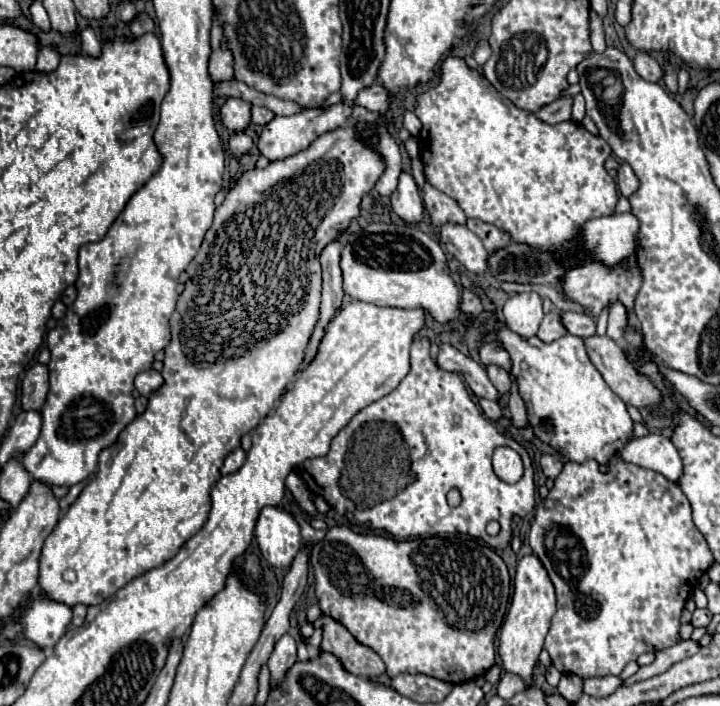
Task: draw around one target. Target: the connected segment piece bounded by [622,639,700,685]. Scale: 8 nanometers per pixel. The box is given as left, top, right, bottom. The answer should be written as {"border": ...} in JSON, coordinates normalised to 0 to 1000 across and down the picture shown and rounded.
{"border":[[[961,905],[947,908],[947,911],[942,911],[942,914],[933,914],[933,916],[922,919],[922,922],[917,922],[917,925],[911,928],[911,936],[908,936],[906,942],[889,945],[886,953],[881,953],[878,959],[867,962],[864,970],[881,970],[881,967],[894,965],[894,962],[900,962],[900,959],[917,956],[917,953],[922,953],[931,942],[936,942],[936,939],[942,939],[942,936],[964,928],[967,922],[972,922],[972,911],[969,911],[969,908],[961,908]]]}

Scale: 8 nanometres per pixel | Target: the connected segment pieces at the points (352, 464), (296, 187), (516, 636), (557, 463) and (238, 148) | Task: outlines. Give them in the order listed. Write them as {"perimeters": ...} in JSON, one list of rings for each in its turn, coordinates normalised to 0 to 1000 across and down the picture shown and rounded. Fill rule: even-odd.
{"perimeters":[[[[592,477],[578,480],[569,494],[569,528],[558,537],[558,542],[536,562],[500,579],[486,593],[486,599],[461,622],[458,639],[450,647],[425,650],[408,667],[422,678],[431,698],[450,704],[456,715],[467,721],[472,729],[483,732],[486,741],[494,738],[497,744],[511,744],[514,749],[531,749],[556,763],[647,755],[653,761],[675,766],[686,778],[703,778],[711,761],[711,749],[708,749],[711,732],[714,729],[731,732],[742,721],[744,693],[742,693],[742,667],[739,667],[736,647],[725,630],[692,613],[689,605],[675,591],[669,591],[664,574],[653,565],[642,542],[642,534],[636,528],[622,528],[611,523],[606,514],[600,514],[594,497],[597,497],[597,483]],[[694,630],[711,633],[728,653],[728,673],[714,687],[700,684],[694,676],[689,676],[683,664],[683,642]],[[628,690],[636,690],[642,698],[642,712],[636,718],[625,718],[619,712],[619,698]],[[683,735],[689,735],[697,746],[689,761],[675,758],[675,744]]],[[[494,174],[492,180],[464,183],[447,194],[442,194],[428,211],[422,211],[422,214],[400,222],[400,225],[378,228],[367,239],[342,242],[328,256],[328,262],[317,271],[311,288],[306,293],[300,293],[297,316],[286,327],[275,361],[267,367],[267,373],[258,381],[258,387],[264,390],[264,398],[258,398],[258,407],[256,407],[253,418],[247,421],[244,441],[236,452],[239,483],[228,494],[231,506],[228,506],[228,523],[225,523],[225,534],[231,542],[228,542],[228,548],[222,548],[208,562],[206,579],[197,588],[192,588],[167,613],[167,622],[156,633],[150,633],[139,642],[133,676],[117,690],[111,704],[94,718],[89,732],[81,738],[75,752],[61,766],[61,775],[56,783],[56,817],[53,817],[53,829],[61,837],[61,843],[72,843],[72,848],[78,848],[81,854],[89,854],[94,860],[103,860],[106,854],[114,854],[114,857],[142,854],[144,848],[150,848],[150,843],[158,843],[178,823],[189,820],[189,814],[197,814],[200,809],[208,809],[211,803],[222,803],[222,797],[228,797],[228,792],[239,792],[239,786],[244,786],[244,780],[272,752],[278,752],[278,746],[283,744],[283,735],[289,735],[292,693],[300,684],[300,678],[306,678],[306,661],[311,656],[314,639],[322,642],[328,633],[333,633],[333,619],[342,616],[344,610],[350,610],[383,576],[392,554],[408,537],[408,531],[414,528],[414,523],[419,517],[422,492],[431,483],[431,475],[433,475],[436,460],[442,455],[442,438],[444,438],[444,404],[447,404],[447,381],[444,381],[444,370],[442,370],[444,356],[458,341],[475,339],[486,330],[486,316],[500,302],[500,293],[497,293],[500,282],[519,265],[519,259],[533,245],[533,228],[522,217],[519,200],[503,200],[503,197],[492,194],[492,186],[506,183],[506,180],[517,180],[517,177],[514,174]],[[92,806],[106,809],[103,826],[89,823],[86,812]]],[[[742,783],[725,789],[717,803],[717,834],[711,843],[711,857],[694,891],[692,922],[694,922],[697,945],[706,953],[722,956],[731,967],[739,965],[739,948],[753,922],[756,902],[764,891],[764,877],[769,865],[772,865],[772,843],[769,843],[769,831],[767,831],[767,823],[761,820],[756,800],[750,797],[750,792],[744,792]]],[[[753,644],[753,650],[750,650],[750,661],[753,661],[753,667],[756,667],[758,676],[769,678],[769,676],[778,673],[783,656],[781,656],[775,647],[769,647],[769,644]]],[[[331,186],[331,188],[322,188],[319,197],[317,197],[317,208],[325,220],[339,220],[347,214],[350,208],[350,194],[342,191],[339,186]]]]}

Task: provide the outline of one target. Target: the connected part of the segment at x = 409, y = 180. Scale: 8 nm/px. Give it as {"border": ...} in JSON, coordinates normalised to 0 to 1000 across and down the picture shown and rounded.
{"border":[[[564,242],[556,245],[553,265],[542,276],[542,285],[544,285],[544,299],[556,310],[561,310],[564,316],[575,319],[575,316],[581,316],[586,310],[586,302],[589,302],[586,282],[583,282],[581,265],[578,265],[578,256],[575,256],[575,251],[569,245],[564,245]]]}

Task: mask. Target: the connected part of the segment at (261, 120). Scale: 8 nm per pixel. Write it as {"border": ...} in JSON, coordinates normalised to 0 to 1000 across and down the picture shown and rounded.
{"border":[[[350,152],[350,174],[353,177],[364,177],[367,180],[378,169],[381,169],[381,160],[375,154],[369,154],[369,152]]]}

